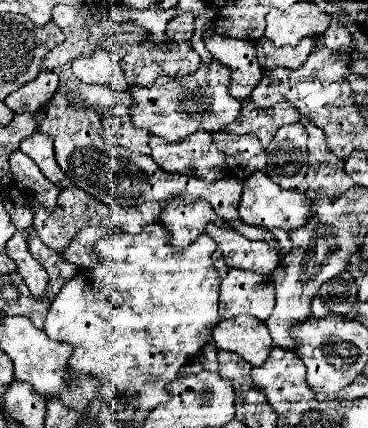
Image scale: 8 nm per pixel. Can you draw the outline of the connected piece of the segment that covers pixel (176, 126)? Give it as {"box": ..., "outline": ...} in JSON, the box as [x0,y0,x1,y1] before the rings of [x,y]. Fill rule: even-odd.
{"box":[130,61,242,141],"outline":[[[218,61],[210,65],[200,65],[192,75],[184,77],[158,77],[152,87],[132,87],[134,105],[130,107],[130,117],[136,127],[148,129],[166,141],[182,141],[198,129],[208,129],[210,133],[220,131],[220,127],[230,125],[242,103],[228,93],[228,69]]]}

